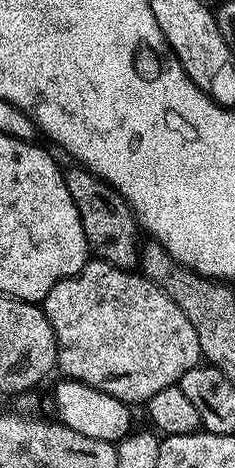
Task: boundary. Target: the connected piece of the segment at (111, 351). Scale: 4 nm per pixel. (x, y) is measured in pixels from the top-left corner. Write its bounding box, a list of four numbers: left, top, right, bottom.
[41,259,200,403]

